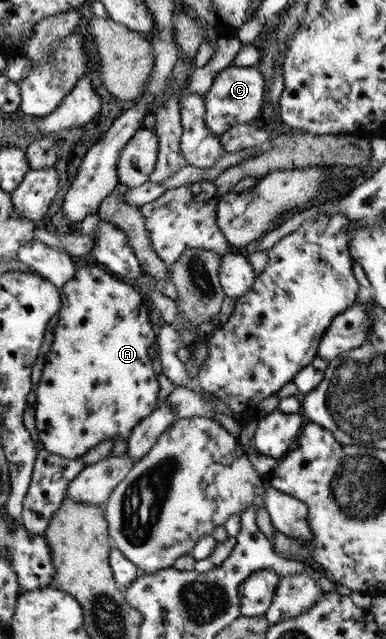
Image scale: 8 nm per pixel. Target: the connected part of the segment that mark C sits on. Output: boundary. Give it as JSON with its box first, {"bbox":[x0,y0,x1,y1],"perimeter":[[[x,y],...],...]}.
{"bbox":[205,63,266,136],"perimeter":[[[235,63],[220,70],[205,97],[205,123],[213,134],[219,136],[235,124],[253,123],[263,108],[266,86],[263,73],[258,66],[237,66]]]}

